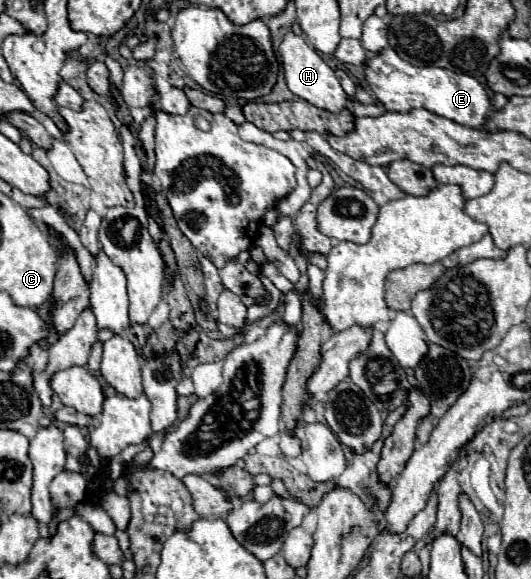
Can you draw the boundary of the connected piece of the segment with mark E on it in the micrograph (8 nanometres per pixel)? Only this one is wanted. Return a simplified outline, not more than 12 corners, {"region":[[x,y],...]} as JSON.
{"region":[[386,48],[366,82],[390,112],[426,108],[482,128],[492,110],[474,76],[412,66]]}

